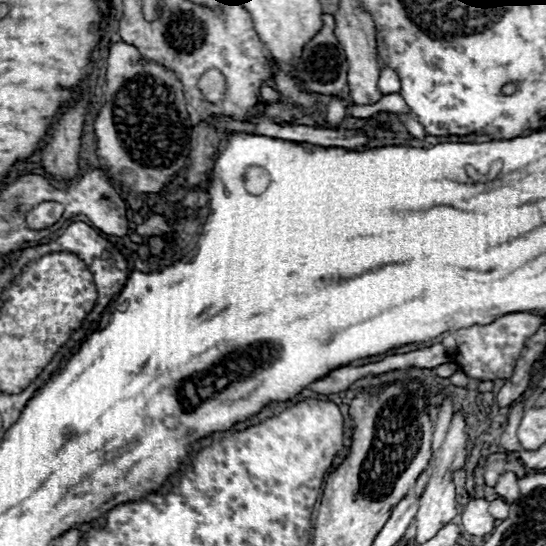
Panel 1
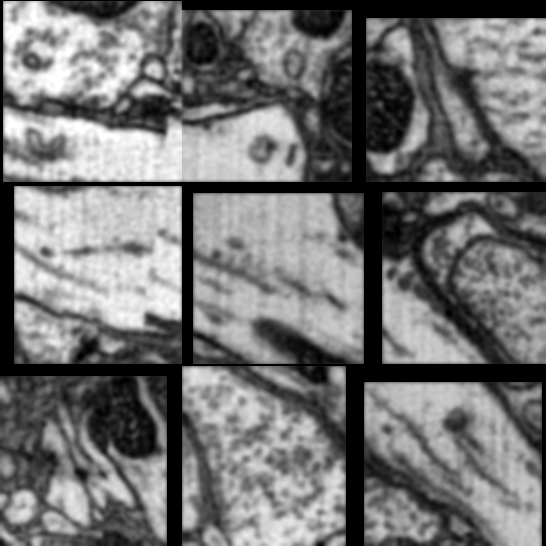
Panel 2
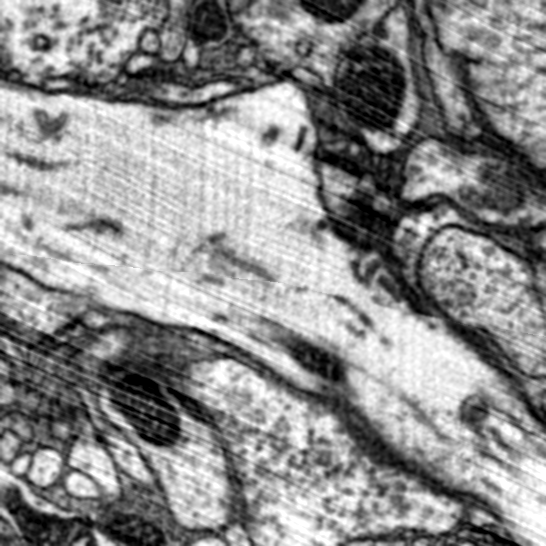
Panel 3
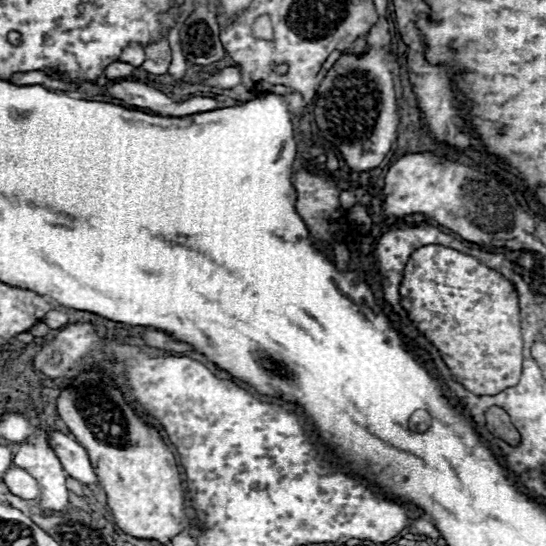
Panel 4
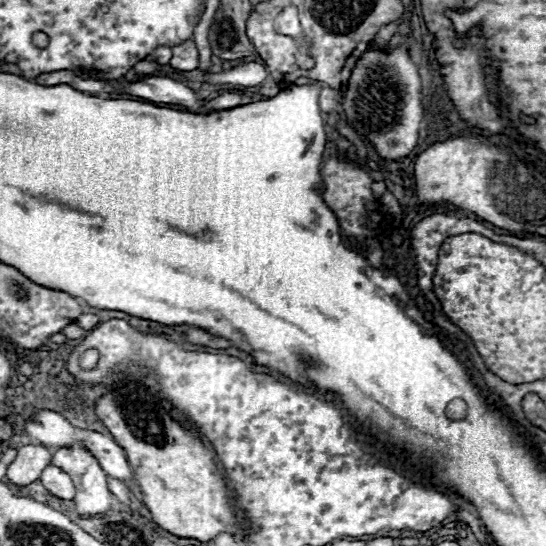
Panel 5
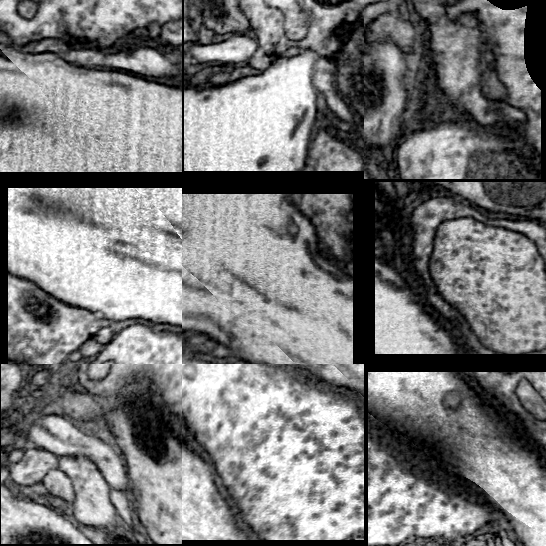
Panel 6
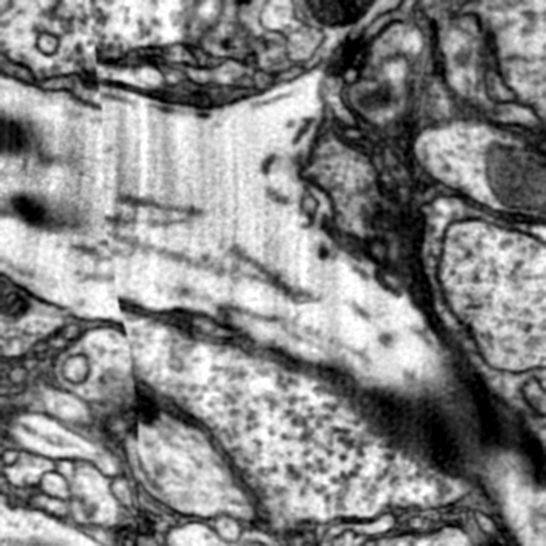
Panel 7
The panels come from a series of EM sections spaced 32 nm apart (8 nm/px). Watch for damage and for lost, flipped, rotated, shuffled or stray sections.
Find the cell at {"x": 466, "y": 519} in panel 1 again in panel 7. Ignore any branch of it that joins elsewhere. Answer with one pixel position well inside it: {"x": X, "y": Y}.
{"x": 29, "y": 471}

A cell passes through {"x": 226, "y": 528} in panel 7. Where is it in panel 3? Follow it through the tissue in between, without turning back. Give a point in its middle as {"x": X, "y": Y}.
{"x": 237, "y": 537}

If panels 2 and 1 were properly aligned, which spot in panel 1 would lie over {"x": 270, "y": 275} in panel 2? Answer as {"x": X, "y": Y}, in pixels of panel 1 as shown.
{"x": 260, "y": 299}

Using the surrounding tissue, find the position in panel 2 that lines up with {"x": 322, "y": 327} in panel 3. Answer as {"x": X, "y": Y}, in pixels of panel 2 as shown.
{"x": 329, "y": 334}

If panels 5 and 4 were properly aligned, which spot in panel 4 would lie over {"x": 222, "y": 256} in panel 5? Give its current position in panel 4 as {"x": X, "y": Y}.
{"x": 190, "y": 260}

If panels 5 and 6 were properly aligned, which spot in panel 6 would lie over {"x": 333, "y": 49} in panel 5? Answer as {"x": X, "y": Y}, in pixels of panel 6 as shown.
{"x": 324, "y": 19}

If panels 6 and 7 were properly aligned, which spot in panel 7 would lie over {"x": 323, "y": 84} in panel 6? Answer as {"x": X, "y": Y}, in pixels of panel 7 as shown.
{"x": 329, "y": 99}

